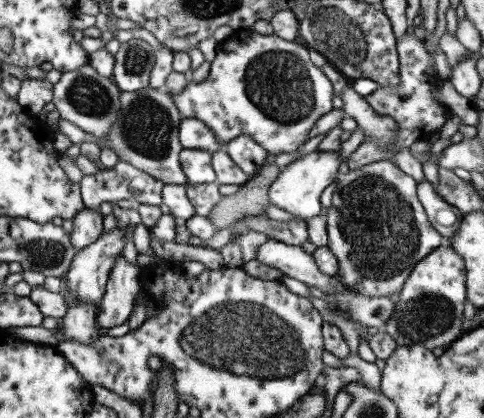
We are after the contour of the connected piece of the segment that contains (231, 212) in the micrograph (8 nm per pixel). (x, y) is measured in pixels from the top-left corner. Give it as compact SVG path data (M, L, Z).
M265 163L238 191L224 196L212 208L211 215L207 215L212 225L217 230L226 229L245 215L263 215L269 204L268 188L281 170L274 163Z

